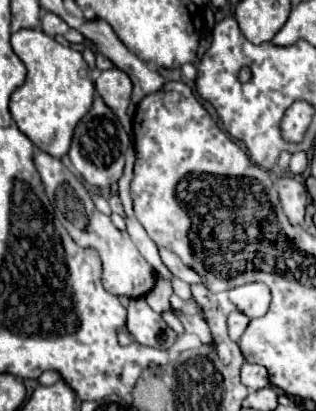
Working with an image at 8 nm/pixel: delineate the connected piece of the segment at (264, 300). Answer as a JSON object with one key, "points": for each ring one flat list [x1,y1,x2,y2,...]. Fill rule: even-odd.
{"points":[[246,283,230,291,230,301,250,319,262,317,270,305,270,289,264,283]]}

